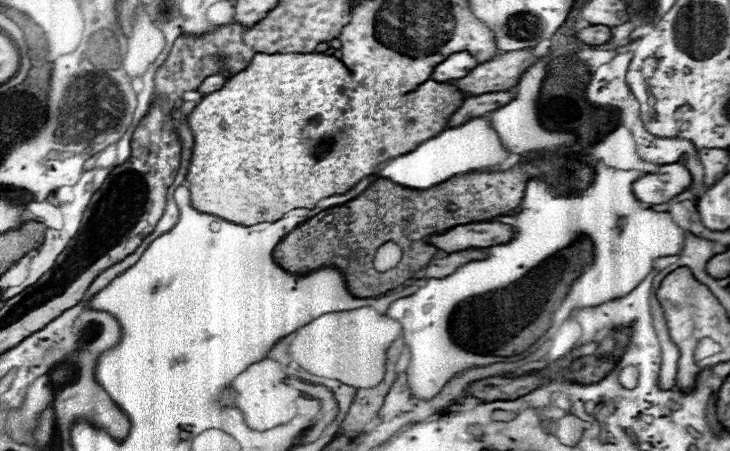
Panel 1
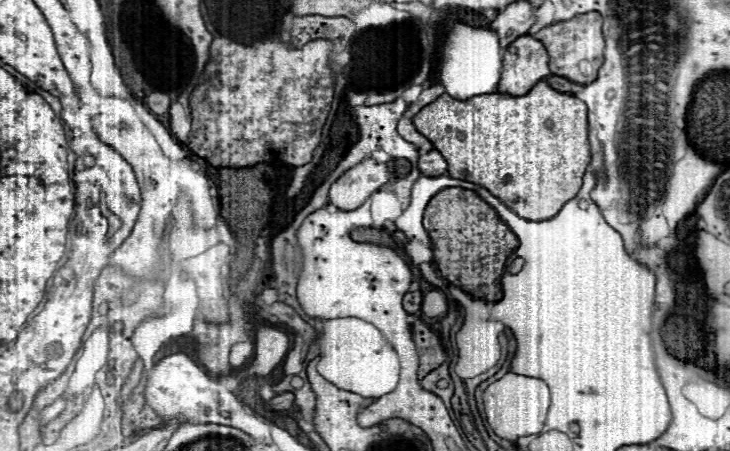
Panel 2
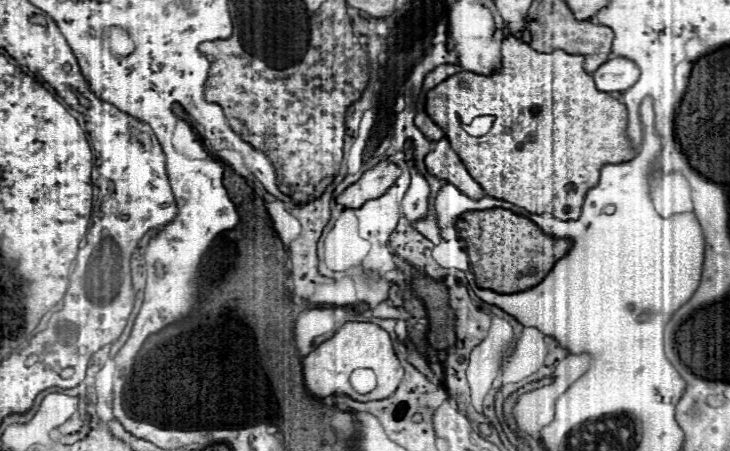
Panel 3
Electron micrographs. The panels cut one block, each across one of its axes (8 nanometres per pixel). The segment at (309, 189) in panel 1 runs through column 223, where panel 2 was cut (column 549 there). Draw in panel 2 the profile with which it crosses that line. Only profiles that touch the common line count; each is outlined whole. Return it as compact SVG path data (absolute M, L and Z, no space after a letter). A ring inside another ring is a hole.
M540 80L524 96L504 96L494 92L472 96L468 100L456 100L442 94L436 102L428 104L414 116L414 126L446 158L448 174L452 178L474 182L486 188L522 218L548 220L550 216L556 216L582 186L582 174L590 164L586 116L588 110L582 100L570 94L554 92L544 80Z

